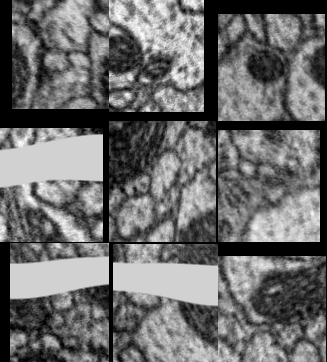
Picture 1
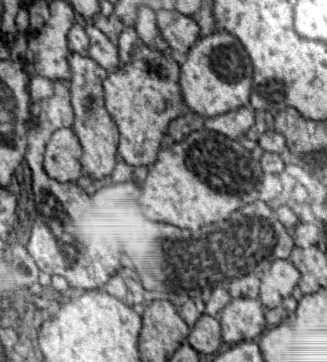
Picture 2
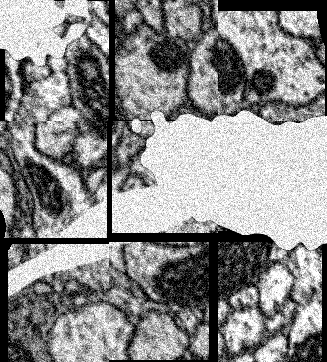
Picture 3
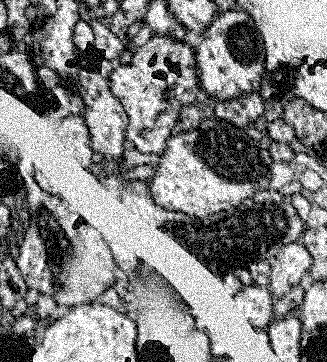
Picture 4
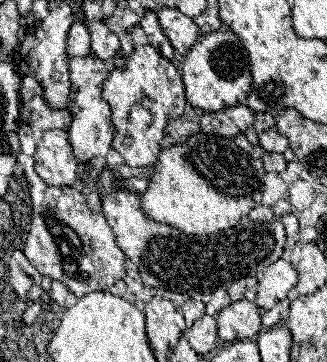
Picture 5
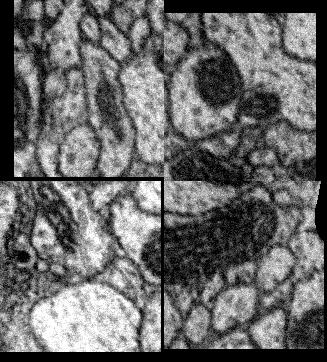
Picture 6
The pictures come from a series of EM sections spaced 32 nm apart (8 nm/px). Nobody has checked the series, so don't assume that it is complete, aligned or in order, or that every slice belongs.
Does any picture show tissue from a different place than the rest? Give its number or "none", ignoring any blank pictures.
none

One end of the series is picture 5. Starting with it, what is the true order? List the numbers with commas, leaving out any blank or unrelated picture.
5, 4, 2, 6, 1, 3

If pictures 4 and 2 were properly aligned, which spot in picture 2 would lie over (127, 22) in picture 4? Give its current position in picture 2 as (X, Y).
(122, 29)

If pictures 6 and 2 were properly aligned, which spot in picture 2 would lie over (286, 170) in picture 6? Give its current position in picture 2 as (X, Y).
(294, 158)

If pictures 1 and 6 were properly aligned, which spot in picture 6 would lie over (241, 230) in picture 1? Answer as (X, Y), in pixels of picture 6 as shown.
(27, 308)

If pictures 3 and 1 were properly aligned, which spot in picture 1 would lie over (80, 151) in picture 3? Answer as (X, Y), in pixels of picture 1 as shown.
(83, 203)

